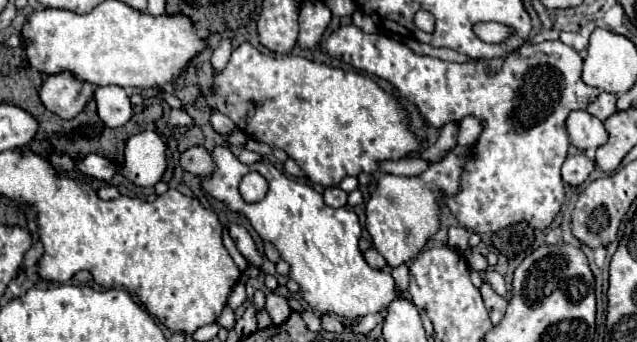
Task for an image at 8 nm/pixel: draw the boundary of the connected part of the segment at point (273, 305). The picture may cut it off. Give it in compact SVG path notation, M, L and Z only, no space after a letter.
M273 292L267 294L267 298L265 298L265 310L271 314L273 324L283 324L291 314L287 298L279 296L279 294L273 294Z

